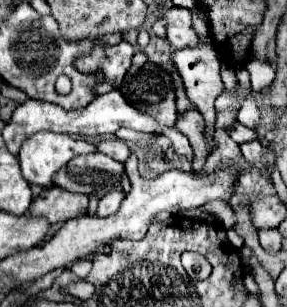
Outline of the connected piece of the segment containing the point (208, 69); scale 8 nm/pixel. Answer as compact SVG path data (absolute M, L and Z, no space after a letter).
M211 43L195 49L181 49L173 53L175 67L179 69L189 101L201 111L209 125L215 125L215 99L225 91L219 77L221 57Z

